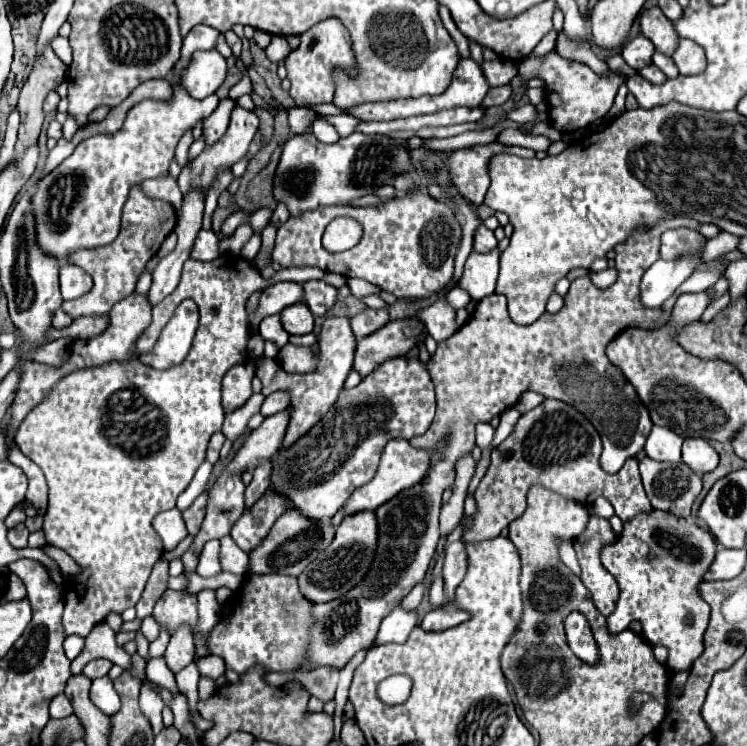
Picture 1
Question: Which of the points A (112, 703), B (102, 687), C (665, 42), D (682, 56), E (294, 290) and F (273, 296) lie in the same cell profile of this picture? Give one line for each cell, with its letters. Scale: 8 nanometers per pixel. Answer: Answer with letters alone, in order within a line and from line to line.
A B
C
D
E F

